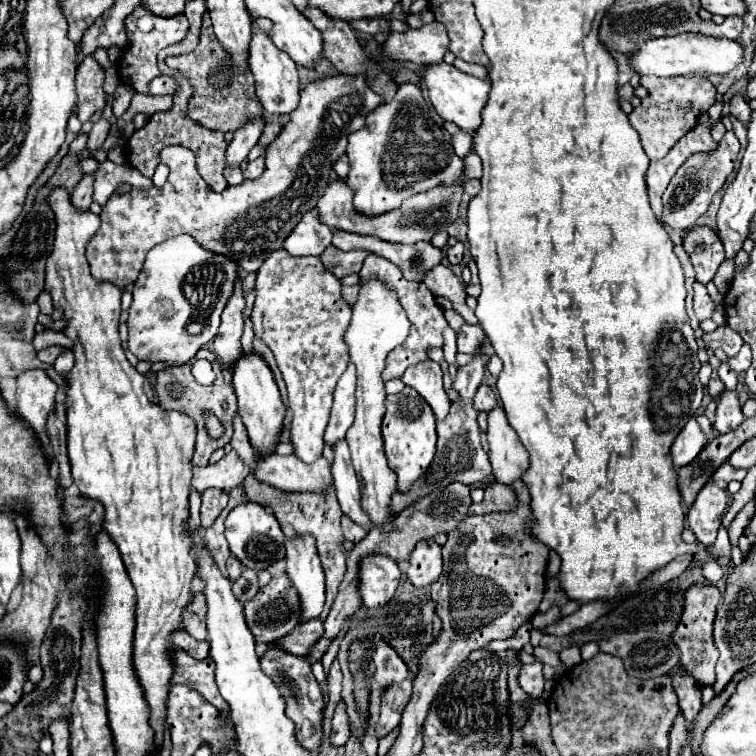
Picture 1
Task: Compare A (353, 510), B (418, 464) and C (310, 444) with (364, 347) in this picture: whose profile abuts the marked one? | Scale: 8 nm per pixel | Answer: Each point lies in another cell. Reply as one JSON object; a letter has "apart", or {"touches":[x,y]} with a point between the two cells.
{"A":{"touches":[359,483]},"B":{"touches":[383,443]},"C":{"touches":[345,332]}}

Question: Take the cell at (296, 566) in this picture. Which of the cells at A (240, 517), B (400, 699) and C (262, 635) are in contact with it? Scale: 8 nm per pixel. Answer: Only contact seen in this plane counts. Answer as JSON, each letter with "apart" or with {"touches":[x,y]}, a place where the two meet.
{"A":{"touches":[284,548]},"B":"apart","C":{"touches":[298,595]}}

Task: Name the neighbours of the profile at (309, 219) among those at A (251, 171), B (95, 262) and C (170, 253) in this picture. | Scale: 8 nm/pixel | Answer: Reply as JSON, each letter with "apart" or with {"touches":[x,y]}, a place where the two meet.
{"A":"apart","B":{"touches":[295,226]},"C":"apart"}

